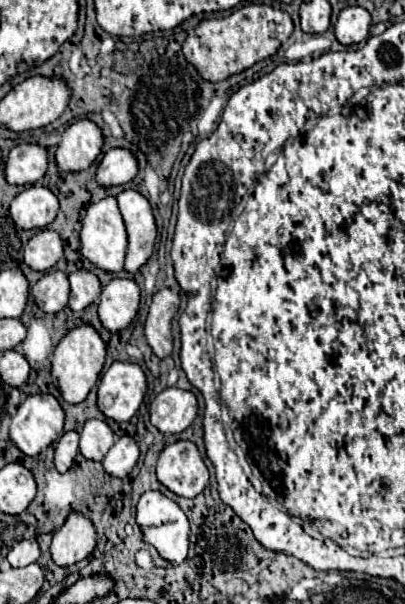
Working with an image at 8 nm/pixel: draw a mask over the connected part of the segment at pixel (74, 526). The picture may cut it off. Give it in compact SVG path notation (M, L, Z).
M71 512L67 522L53 534L51 558L57 566L73 566L93 552L95 540L97 536L91 520Z

